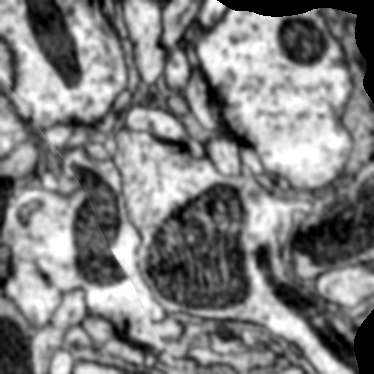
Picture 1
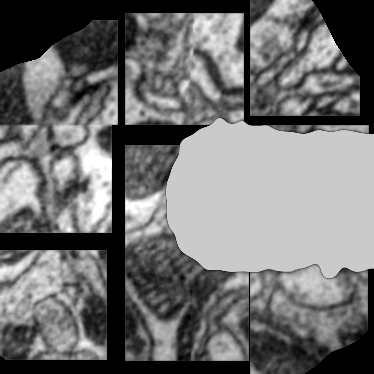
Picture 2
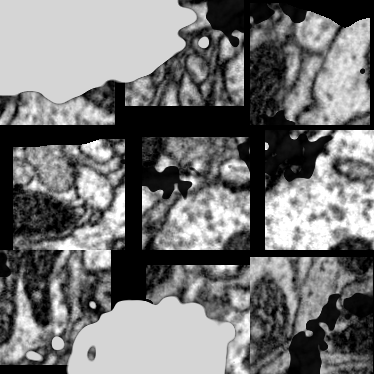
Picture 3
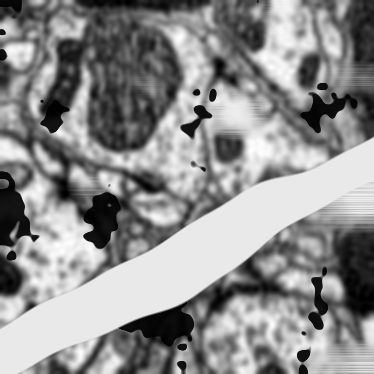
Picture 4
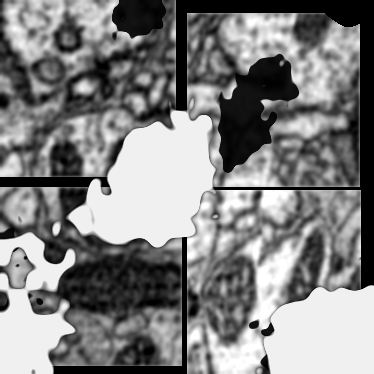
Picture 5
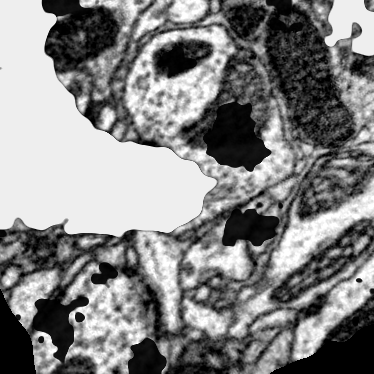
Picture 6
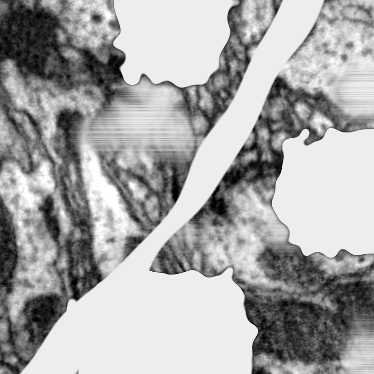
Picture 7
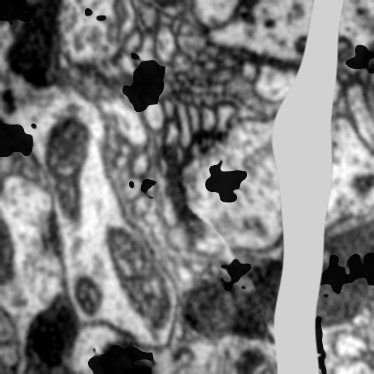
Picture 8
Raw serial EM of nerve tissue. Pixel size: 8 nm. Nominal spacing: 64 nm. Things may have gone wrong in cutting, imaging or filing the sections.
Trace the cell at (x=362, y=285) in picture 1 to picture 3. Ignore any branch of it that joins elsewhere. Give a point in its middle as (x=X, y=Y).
(x=102, y=253)

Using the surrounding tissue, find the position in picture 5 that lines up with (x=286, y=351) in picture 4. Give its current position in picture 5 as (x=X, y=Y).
(x=305, y=62)

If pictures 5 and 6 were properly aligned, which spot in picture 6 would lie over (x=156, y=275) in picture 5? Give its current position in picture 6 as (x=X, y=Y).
(x=305, y=101)

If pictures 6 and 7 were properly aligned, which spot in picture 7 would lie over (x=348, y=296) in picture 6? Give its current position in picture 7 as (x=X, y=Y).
(x=39, y=251)

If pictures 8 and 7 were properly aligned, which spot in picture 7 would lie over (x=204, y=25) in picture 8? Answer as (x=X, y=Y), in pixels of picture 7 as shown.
(x=243, y=44)

